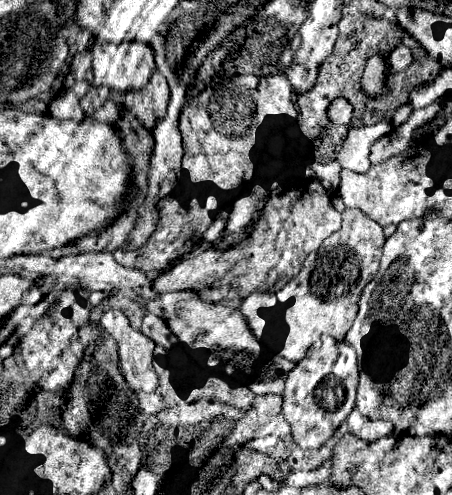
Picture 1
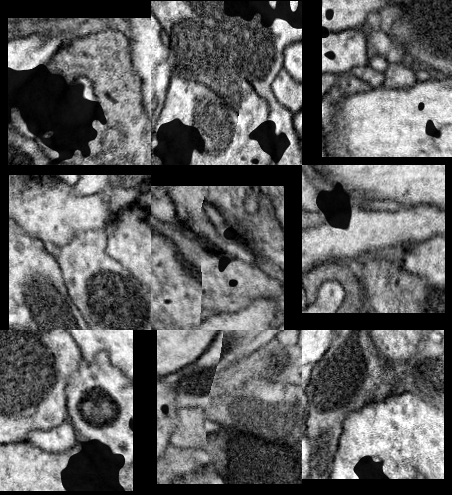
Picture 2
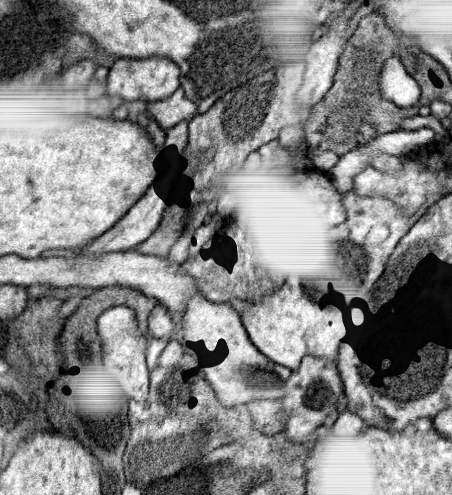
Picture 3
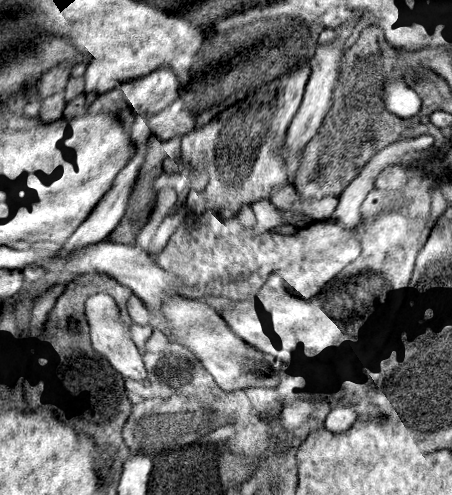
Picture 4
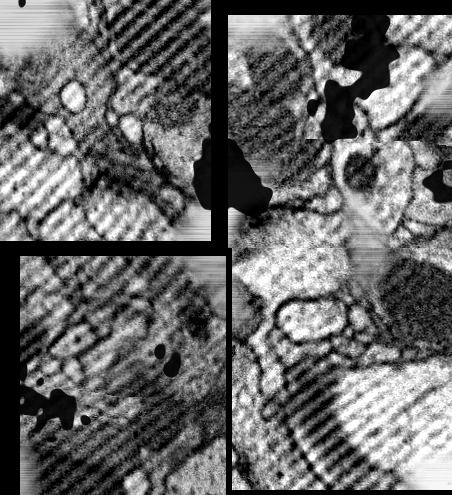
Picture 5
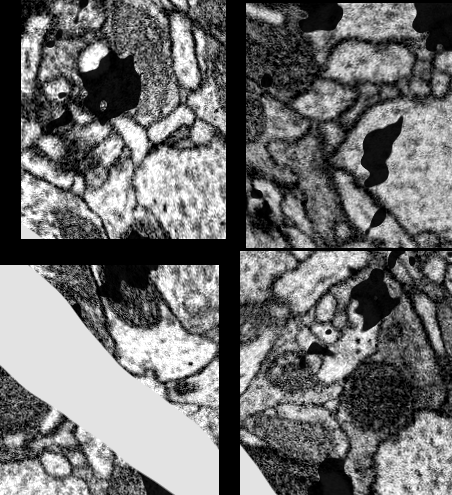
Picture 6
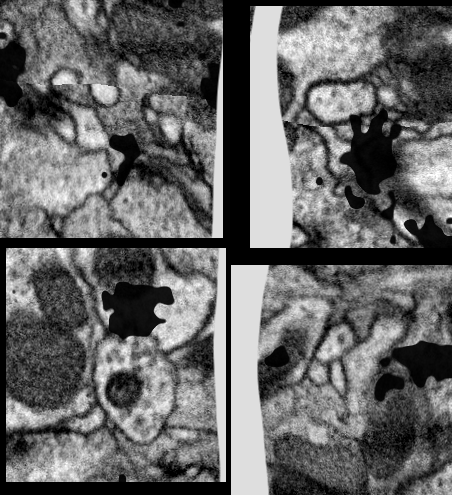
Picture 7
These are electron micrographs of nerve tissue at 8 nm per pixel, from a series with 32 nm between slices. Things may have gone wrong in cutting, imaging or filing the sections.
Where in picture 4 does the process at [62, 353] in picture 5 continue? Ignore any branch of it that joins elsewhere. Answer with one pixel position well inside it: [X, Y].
[137, 313]

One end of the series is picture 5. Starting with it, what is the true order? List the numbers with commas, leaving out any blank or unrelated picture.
5, 7, 1, 2, 3, 4, 6

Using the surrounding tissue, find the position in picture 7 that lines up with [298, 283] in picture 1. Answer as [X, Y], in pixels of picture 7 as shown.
[162, 270]

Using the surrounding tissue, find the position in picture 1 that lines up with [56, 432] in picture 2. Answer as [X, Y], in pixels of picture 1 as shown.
[364, 421]

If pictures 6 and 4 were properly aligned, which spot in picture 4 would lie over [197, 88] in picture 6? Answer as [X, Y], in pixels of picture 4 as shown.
[278, 162]

